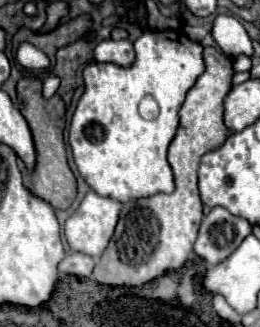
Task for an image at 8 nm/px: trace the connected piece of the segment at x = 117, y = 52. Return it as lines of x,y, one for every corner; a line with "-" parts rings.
107,39
107,41
101,41
95,47
95,61
115,63
115,65
127,67
127,65
131,65
135,61
133,43
129,39
121,39
121,41

